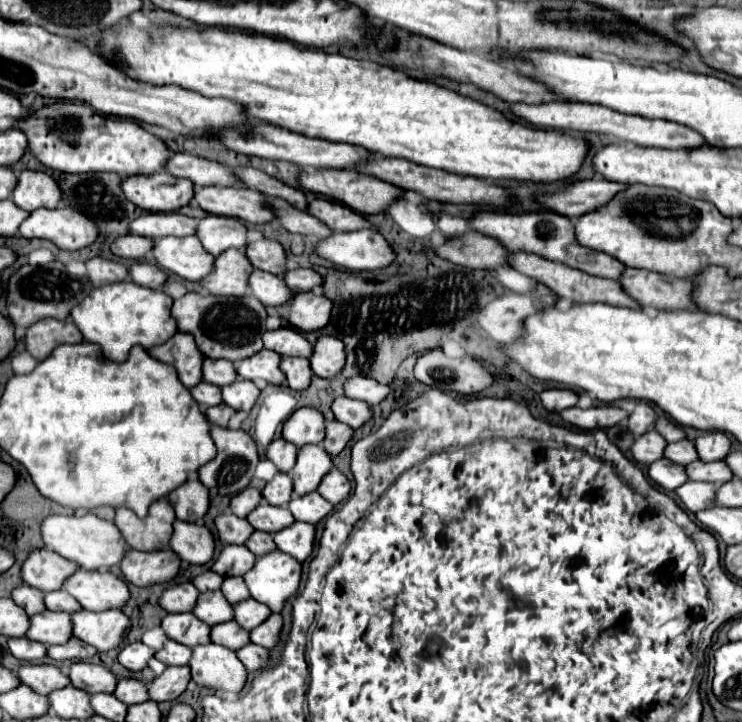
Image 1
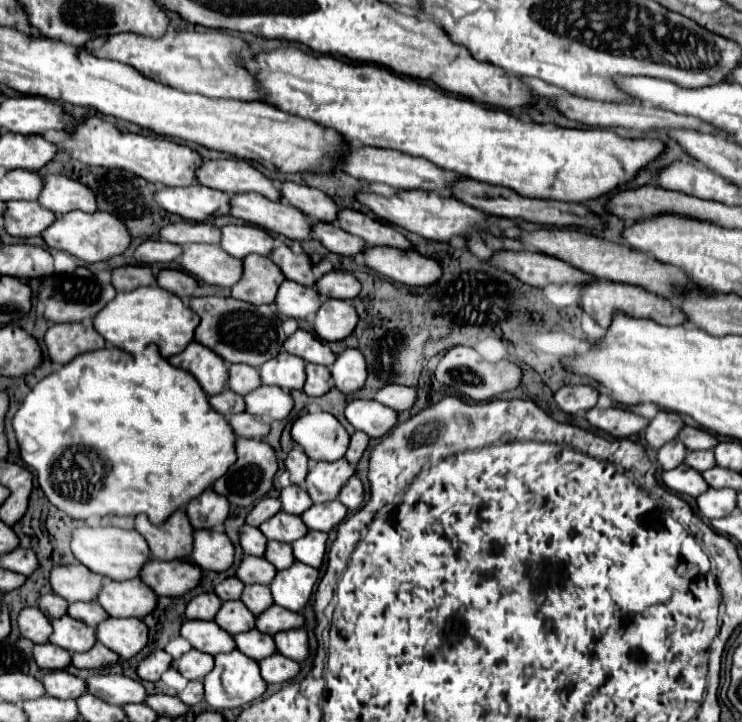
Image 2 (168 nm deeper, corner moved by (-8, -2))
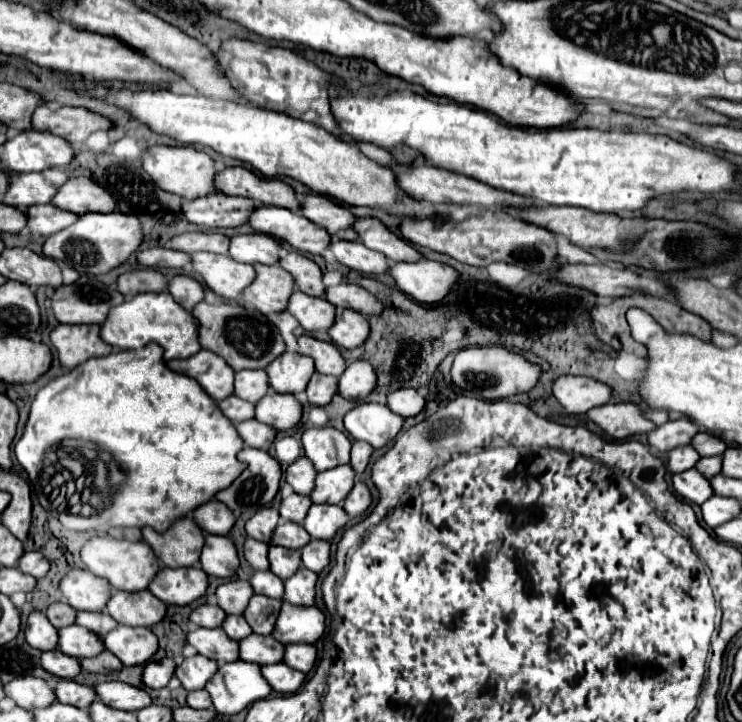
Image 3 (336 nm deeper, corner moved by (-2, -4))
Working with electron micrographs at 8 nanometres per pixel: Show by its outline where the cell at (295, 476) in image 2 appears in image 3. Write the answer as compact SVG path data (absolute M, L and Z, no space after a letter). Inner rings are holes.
M300 457L298 461L294 461L288 471L286 471L286 481L288 485L292 485L292 489L298 495L310 495L314 489L314 479L316 479L318 471L314 469L312 461L306 457Z

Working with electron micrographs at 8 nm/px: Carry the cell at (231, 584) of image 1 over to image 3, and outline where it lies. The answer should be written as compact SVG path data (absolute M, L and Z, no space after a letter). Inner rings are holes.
M254 595L250 599L250 605L248 605L244 617L250 623L254 633L270 635L276 619L278 619L280 607L282 607L282 601L276 601L276 599L264 597L264 595Z

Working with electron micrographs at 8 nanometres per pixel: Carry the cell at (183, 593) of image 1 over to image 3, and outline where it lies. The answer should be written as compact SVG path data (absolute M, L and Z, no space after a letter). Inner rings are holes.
M200 605L190 615L190 621L198 627L220 627L224 619L226 613L218 605Z

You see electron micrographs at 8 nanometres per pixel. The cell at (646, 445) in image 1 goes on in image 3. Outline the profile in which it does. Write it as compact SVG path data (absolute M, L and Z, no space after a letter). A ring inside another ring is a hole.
M684 445L684 447L678 447L678 449L672 449L668 453L668 469L672 473L682 473L682 471L688 471L692 469L696 463L698 463L700 455L698 451L692 447L692 445Z

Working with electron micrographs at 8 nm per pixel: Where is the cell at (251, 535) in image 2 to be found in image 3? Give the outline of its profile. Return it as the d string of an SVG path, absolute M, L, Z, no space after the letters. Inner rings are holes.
M248 537L244 543L244 557L256 571L268 571L270 569L268 545L266 543L260 543L260 541L254 541Z

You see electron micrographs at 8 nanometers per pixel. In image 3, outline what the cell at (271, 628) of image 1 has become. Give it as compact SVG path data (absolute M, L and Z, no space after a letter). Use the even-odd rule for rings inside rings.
M286 645L286 655L284 655L284 663L296 671L308 673L314 663L316 663L316 647L314 645Z

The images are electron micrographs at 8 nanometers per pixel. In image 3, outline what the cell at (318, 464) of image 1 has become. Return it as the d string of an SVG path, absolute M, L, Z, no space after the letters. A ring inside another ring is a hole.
M342 465L342 467L334 467L330 471L318 473L316 487L310 493L310 499L314 503L340 505L354 487L354 475L356 473L354 473L354 469L350 469L350 465Z

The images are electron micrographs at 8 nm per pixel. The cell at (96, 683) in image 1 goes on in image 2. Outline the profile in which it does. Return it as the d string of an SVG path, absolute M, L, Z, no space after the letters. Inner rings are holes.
M90 675L86 679L88 691L100 699L104 699L106 703L112 705L124 705L124 703L142 703L144 701L144 687L134 681L128 679L124 675Z

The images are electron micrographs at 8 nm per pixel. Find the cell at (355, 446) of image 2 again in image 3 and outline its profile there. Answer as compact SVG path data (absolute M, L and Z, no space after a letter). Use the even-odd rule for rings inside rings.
M354 441L352 443L352 461L350 461L350 465L352 465L352 469L360 475L364 469L366 469L366 465L368 465L368 461L370 461L370 457L372 457L372 447L370 447L370 443L366 443L366 441Z

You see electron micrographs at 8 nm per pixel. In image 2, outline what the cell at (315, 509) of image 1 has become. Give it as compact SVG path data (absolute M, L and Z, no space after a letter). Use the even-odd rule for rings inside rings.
M334 499L334 501L328 501L328 503L312 505L300 517L302 517L302 521L308 529L328 533L332 527L336 527L346 517L346 513L348 513L348 509L338 499Z

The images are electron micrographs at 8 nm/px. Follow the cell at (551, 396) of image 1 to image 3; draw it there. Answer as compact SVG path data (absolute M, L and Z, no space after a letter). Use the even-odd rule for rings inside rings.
M560 375L554 381L554 397L564 405L568 413L580 415L594 407L606 405L612 397L612 389L590 377Z

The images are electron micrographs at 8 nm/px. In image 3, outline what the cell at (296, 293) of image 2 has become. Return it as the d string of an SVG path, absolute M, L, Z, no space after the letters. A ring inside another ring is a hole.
M294 291L288 303L288 311L300 321L308 333L328 331L336 319L336 307L328 299L318 299Z

